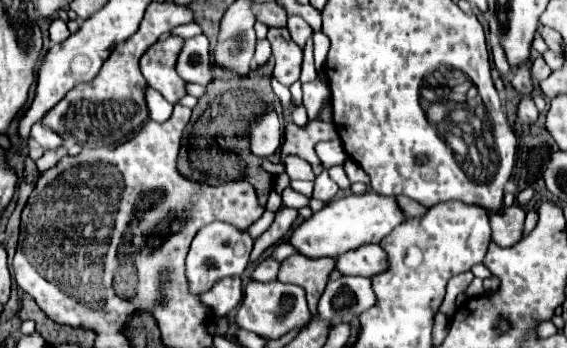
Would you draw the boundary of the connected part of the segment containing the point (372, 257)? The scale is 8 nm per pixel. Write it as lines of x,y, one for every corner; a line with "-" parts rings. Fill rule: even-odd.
362,244
356,250
348,250
336,260
336,270
344,276
364,276
372,278
374,274
388,268
386,252
378,244

